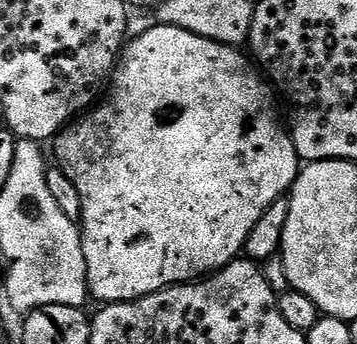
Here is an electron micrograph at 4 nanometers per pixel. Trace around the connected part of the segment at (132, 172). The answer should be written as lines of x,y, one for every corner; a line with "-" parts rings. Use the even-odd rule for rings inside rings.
153,25
143,34
138,34
135,38
133,35
125,43
120,61
112,75
114,91
111,92
110,99
103,106
95,105
85,116
71,121
52,142
53,161
64,172
64,176
68,176
68,180
80,196
80,229
86,265
86,289
91,299
99,298
99,303
102,304
131,302
152,292
167,290
170,286
181,286
187,282
201,280
229,266
245,251
248,236
252,228
256,228
256,220
264,216
266,209
277,198
283,197
289,191
297,180
300,169
300,159
294,141
290,139
290,131
280,117
279,103
267,79
259,73
255,63
241,49
213,42
204,36
196,36
184,28

